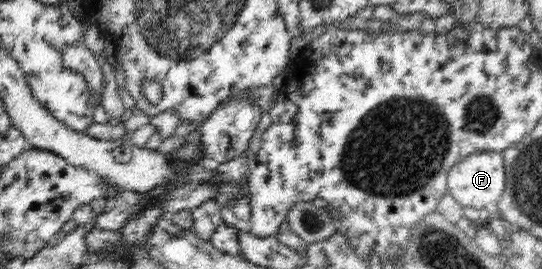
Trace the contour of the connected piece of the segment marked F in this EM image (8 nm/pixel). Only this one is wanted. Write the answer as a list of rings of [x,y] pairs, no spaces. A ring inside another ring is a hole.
[[[482,151],[468,155],[447,172],[446,185],[448,192],[463,211],[467,211],[476,218],[481,217],[482,214],[495,208],[506,188],[503,153]]]

